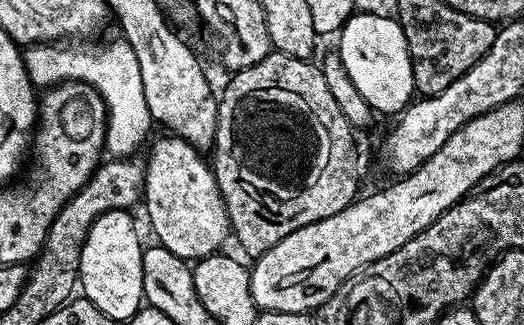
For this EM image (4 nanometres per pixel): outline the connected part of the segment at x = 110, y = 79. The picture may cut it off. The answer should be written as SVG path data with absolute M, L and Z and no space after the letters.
M115 37L111 43L86 41L83 47L78 45L55 45L36 43L27 46L24 51L26 72L35 88L45 89L55 83L73 81L87 83L100 93L106 103L106 145L107 156L124 159L135 154L134 151L146 139L152 128L148 101L144 101L144 81L140 81L140 65L136 62L136 53L126 40Z

